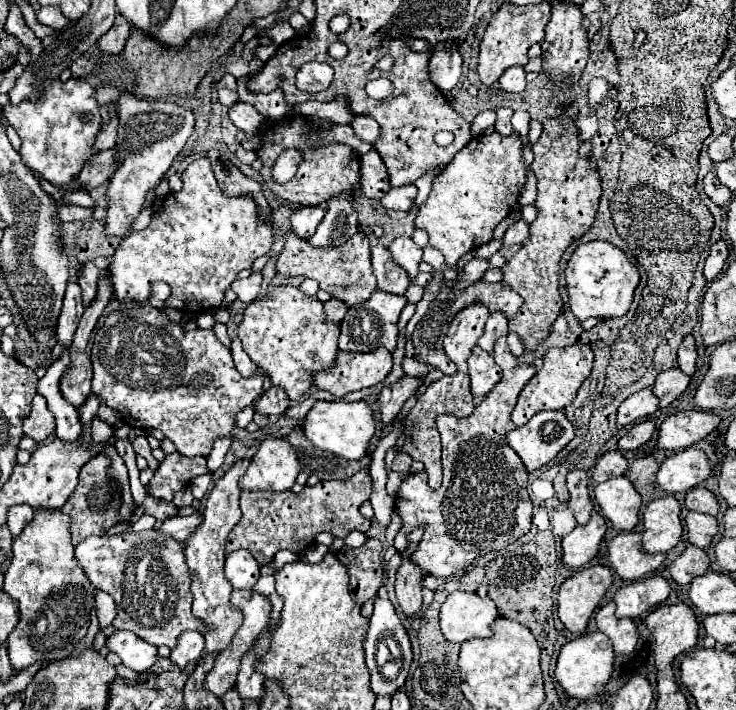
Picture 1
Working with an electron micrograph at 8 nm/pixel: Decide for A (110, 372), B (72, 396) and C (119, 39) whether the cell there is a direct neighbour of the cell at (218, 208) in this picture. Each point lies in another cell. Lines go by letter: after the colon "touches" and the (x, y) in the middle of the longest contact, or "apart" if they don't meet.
A: touches (137, 304)
B: touches (109, 282)
C: apart

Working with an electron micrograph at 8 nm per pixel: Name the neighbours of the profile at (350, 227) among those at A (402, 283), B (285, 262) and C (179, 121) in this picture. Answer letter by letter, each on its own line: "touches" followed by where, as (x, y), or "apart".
A: apart
B: touches (332, 246)
C: apart

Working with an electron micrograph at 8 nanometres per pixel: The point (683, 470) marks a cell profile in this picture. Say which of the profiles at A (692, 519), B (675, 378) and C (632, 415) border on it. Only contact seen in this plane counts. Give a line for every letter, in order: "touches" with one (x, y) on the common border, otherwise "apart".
A: apart
B: apart
C: apart

